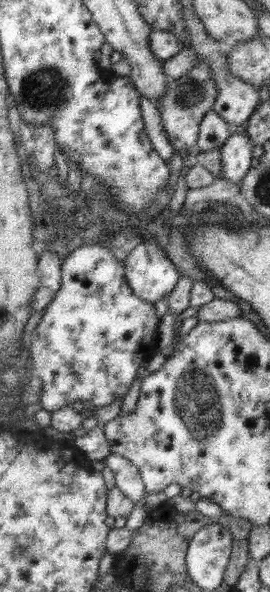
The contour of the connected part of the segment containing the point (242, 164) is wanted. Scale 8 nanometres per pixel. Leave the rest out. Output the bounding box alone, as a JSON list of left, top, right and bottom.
[217,131,253,183]

